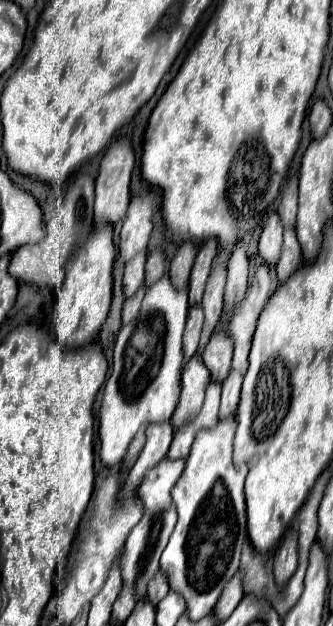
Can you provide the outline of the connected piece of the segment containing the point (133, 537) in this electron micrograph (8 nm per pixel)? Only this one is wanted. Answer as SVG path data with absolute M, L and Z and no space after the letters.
M164 458L158 462L152 470L146 472L142 484L138 486L138 498L142 502L142 518L140 522L132 528L122 556L120 556L120 568L122 568L122 580L126 586L132 586L136 590L136 600L146 596L148 582L156 576L156 570L160 570L160 554L164 546L168 544L168 538L174 530L176 524L176 506L172 506L172 488L178 482L182 470L184 470L184 460L170 460Z

